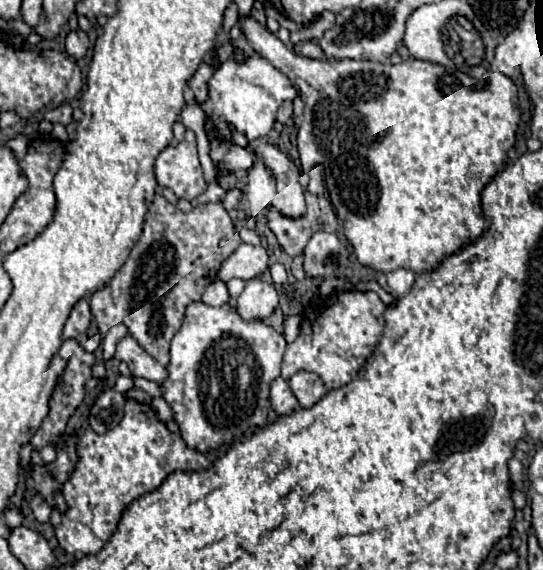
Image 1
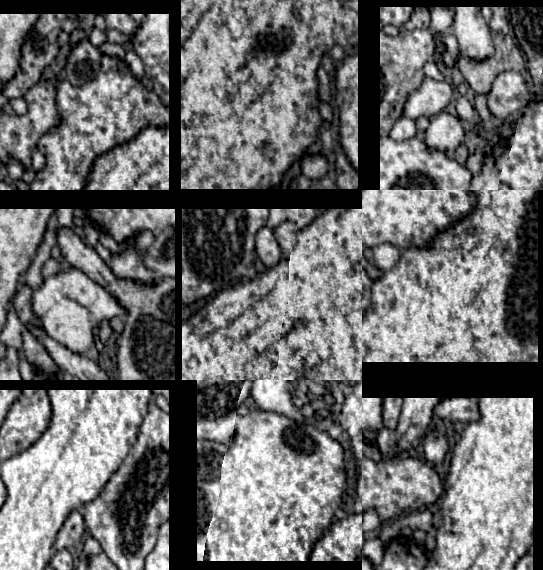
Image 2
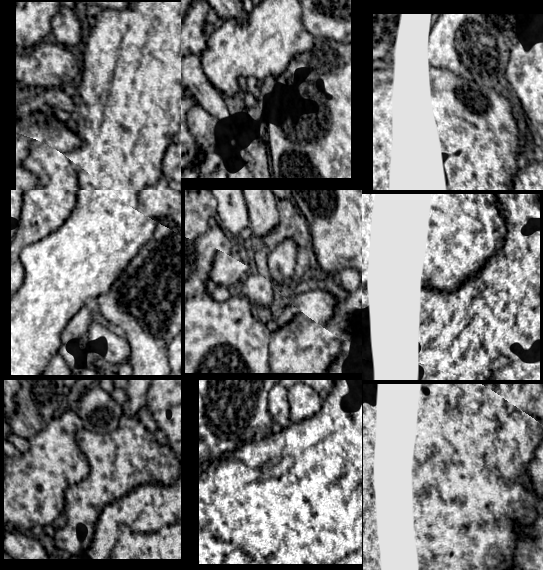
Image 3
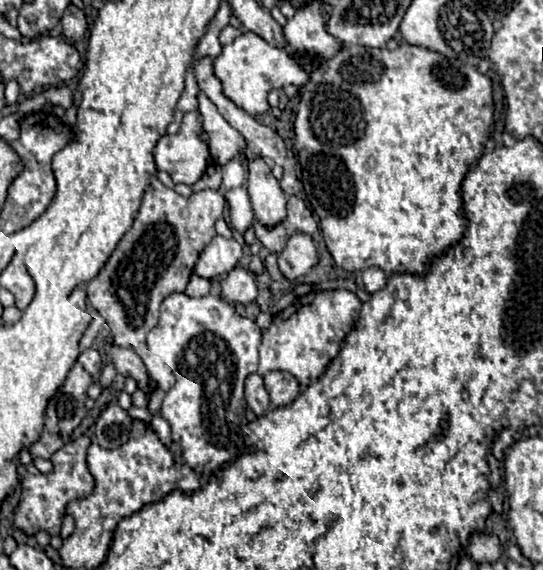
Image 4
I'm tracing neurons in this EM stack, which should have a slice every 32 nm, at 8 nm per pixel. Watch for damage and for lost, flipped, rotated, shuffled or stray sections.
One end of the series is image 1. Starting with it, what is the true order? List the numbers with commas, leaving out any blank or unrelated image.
1, 2, 4, 3

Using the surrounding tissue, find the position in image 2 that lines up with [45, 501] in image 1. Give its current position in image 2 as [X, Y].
[20, 155]

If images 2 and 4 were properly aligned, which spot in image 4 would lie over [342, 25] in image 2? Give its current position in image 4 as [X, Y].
[513, 410]

